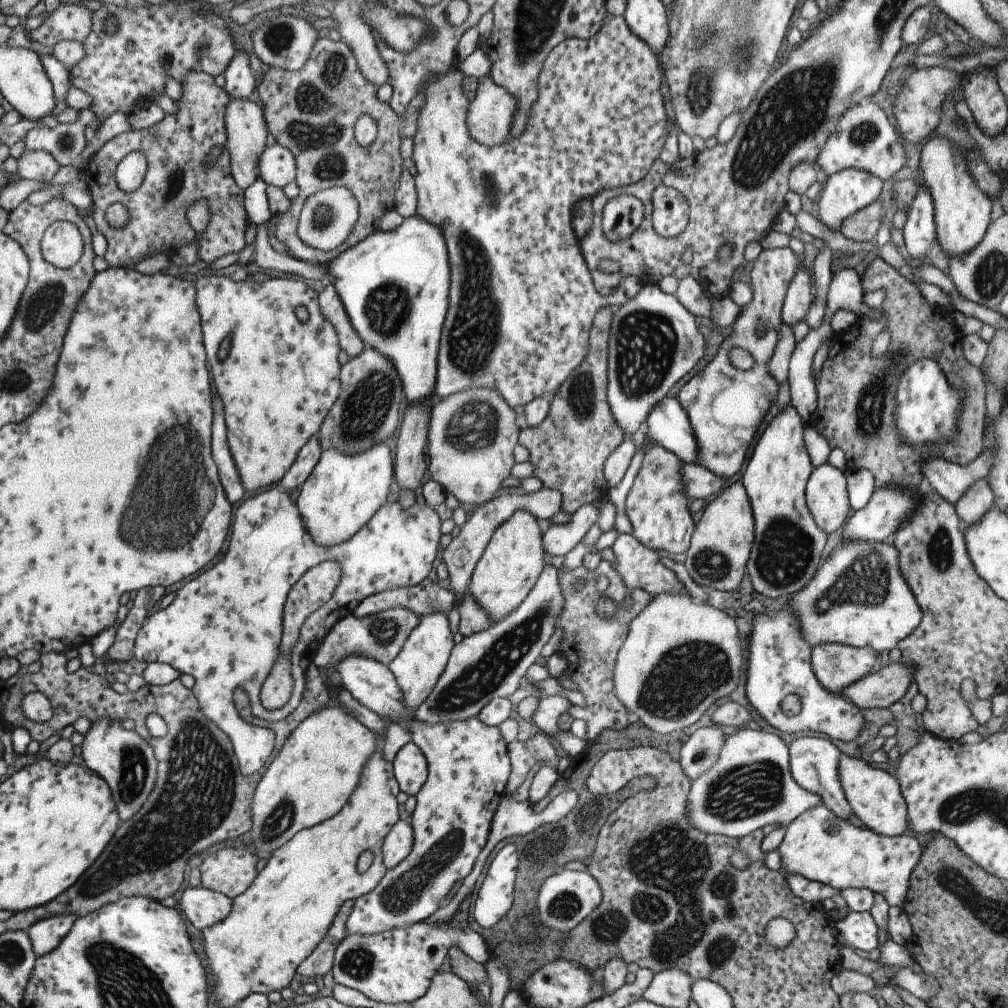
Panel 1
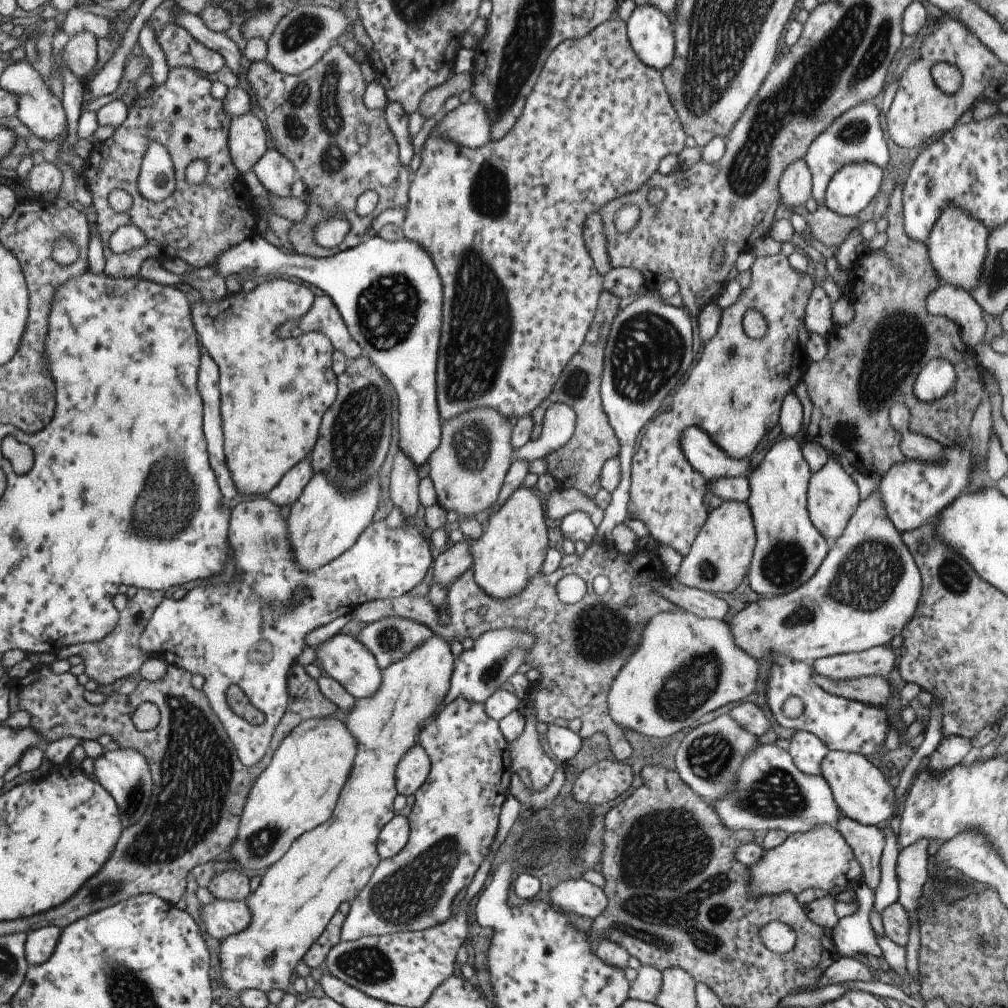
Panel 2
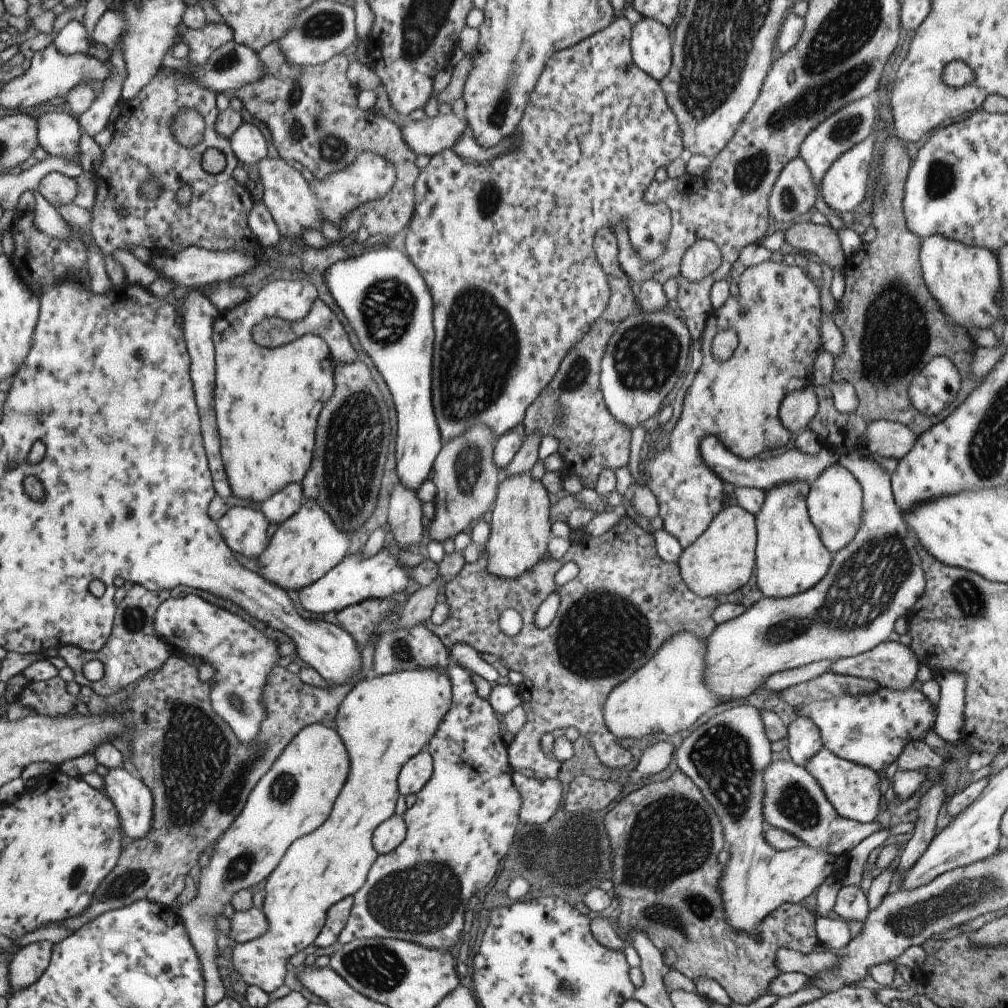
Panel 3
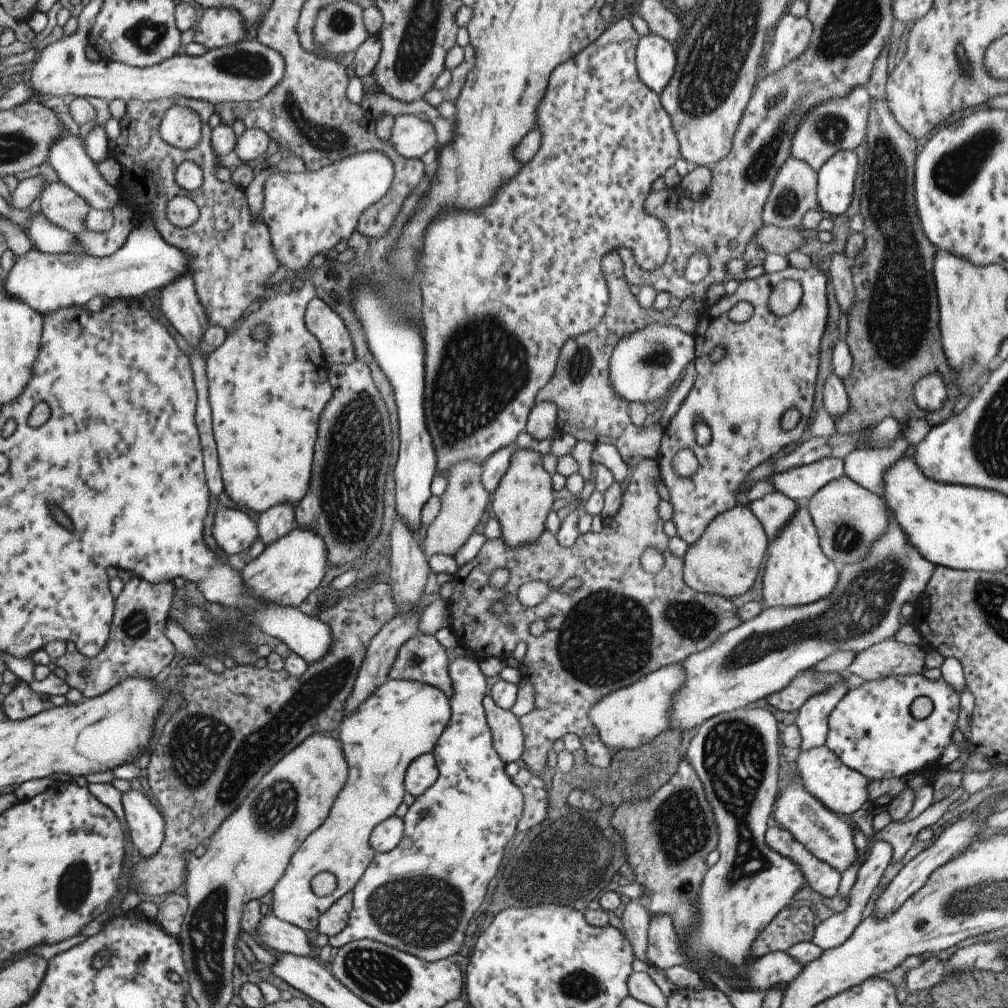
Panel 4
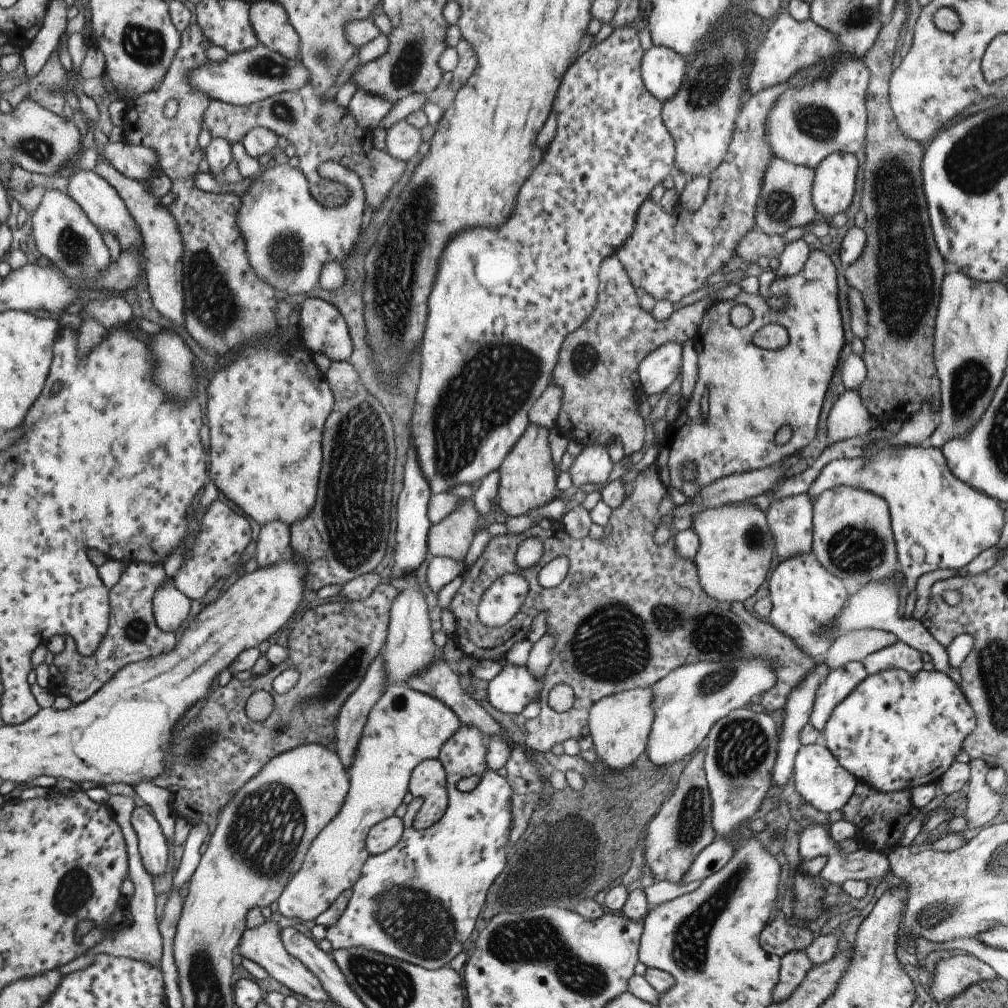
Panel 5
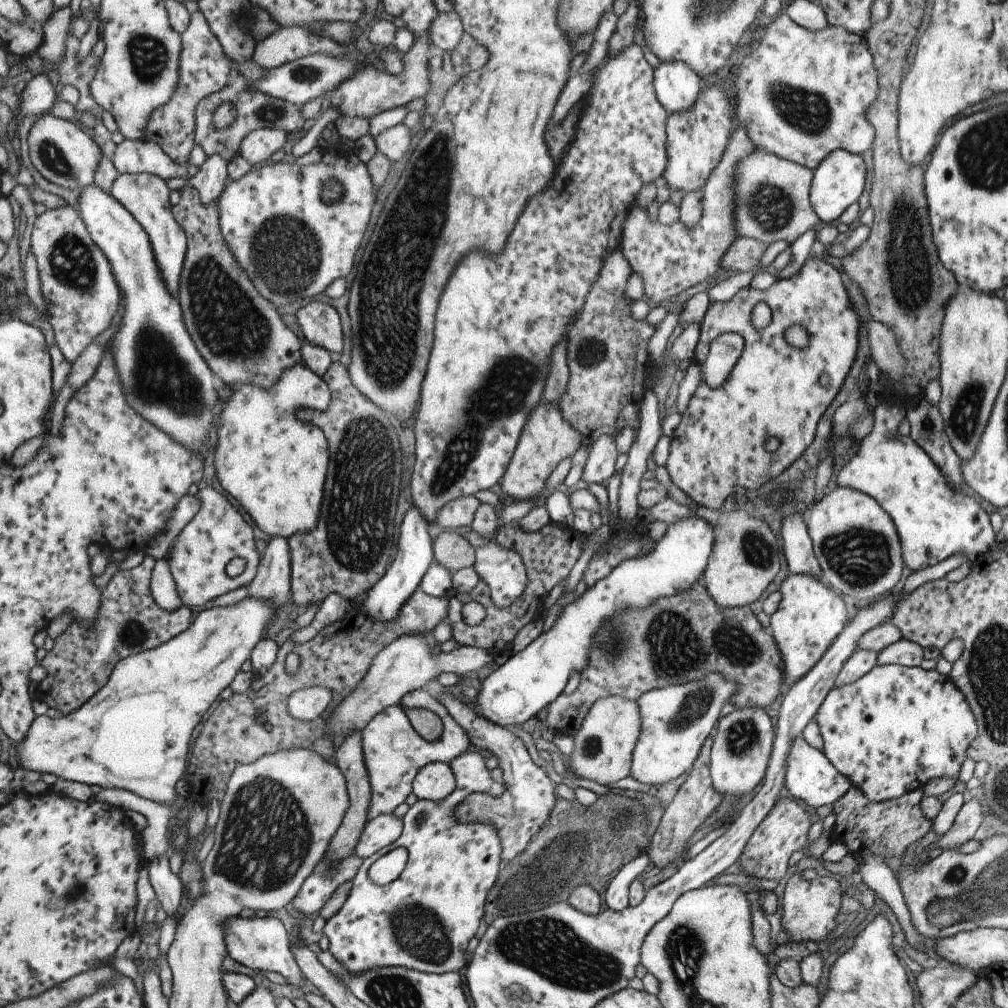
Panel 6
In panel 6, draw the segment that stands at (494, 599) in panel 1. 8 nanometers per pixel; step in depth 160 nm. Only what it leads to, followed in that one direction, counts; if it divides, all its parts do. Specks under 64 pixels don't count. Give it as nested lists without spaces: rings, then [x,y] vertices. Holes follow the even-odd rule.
[[[558,400],[555,402],[539,402],[533,407],[531,414],[525,420],[525,426],[520,433],[515,451],[499,480],[501,492],[514,501],[528,500],[533,496],[540,496],[551,472],[557,467],[557,464],[565,458],[570,458],[577,448],[582,445],[582,439],[579,434],[569,426],[567,420],[563,420],[559,408]]]

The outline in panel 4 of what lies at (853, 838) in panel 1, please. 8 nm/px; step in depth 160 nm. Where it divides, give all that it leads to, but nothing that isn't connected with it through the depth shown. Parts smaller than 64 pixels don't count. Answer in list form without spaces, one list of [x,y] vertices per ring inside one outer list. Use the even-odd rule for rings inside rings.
[[[765,708],[737,709],[708,718],[697,728],[691,738],[684,759],[698,774],[707,802],[711,807],[718,839],[717,862],[703,875],[696,902],[696,921],[685,928],[686,933],[679,938],[669,915],[651,915],[646,934],[645,959],[648,965],[658,969],[682,966],[697,972],[699,978],[714,968],[712,959],[719,959],[734,969],[739,984],[732,983],[729,977],[723,978],[734,991],[767,991],[775,985],[791,982],[801,972],[802,966],[796,963],[786,951],[767,952],[756,959],[745,961],[749,956],[751,943],[760,930],[792,900],[792,896],[802,888],[803,872],[788,858],[777,854],[764,839],[767,818],[771,814],[775,795],[782,781],[777,750],[781,747],[777,721]]]

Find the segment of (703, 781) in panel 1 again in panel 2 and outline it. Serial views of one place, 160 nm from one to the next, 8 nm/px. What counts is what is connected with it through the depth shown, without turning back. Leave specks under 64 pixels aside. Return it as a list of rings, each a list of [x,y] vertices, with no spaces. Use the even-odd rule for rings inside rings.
[[[763,743],[750,751],[736,772],[734,788],[715,803],[711,803],[713,811],[717,813],[720,822],[729,830],[782,830],[788,835],[804,833],[817,827],[831,827],[836,829],[840,822],[840,811],[832,799],[829,785],[821,775],[802,773],[791,760],[789,753],[775,745]]]

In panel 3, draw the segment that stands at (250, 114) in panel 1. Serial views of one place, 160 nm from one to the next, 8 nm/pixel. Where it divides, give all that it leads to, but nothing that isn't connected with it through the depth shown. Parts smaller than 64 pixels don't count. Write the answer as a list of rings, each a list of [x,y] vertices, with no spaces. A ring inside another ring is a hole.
[[[241,123],[228,139],[236,160],[241,164],[255,164],[266,157],[265,138],[253,124]]]

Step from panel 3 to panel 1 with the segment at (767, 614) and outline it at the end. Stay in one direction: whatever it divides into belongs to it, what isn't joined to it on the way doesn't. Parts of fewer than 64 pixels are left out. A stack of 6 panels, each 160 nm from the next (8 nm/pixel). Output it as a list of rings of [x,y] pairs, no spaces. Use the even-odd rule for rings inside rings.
[[[841,541],[829,552],[811,580],[793,594],[789,609],[796,615],[801,638],[811,647],[835,643],[850,647],[869,647],[877,654],[892,649],[915,630],[921,618],[917,601],[898,567],[898,552],[889,541]]]

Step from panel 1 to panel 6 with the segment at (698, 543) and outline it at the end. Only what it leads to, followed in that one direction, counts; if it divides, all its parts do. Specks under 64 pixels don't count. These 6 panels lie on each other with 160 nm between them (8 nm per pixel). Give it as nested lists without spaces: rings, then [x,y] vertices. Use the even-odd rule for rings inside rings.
[[[657,466],[653,473],[653,480],[665,486],[668,498],[682,505],[693,507],[698,518],[705,520],[713,532],[713,546],[709,560],[703,570],[704,589],[709,597],[722,608],[742,608],[755,602],[763,594],[769,582],[779,572],[779,547],[781,543],[774,536],[764,521],[748,516],[742,510],[720,513],[696,503],[669,479],[665,468]]]

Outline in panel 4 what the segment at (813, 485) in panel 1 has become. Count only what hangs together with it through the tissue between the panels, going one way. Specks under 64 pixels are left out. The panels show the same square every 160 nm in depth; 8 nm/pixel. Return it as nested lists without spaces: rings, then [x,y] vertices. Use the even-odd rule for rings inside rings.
[[[845,476],[824,484],[803,505],[815,527],[820,549],[839,571],[844,566],[863,560],[872,544],[888,527],[884,500],[877,493],[872,493]]]

